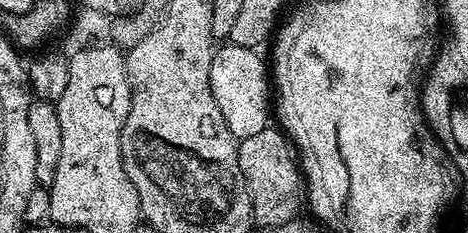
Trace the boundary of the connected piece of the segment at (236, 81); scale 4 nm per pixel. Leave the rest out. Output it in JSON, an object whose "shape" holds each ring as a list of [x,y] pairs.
{"shape":[[[225,44],[216,51],[211,60],[211,92],[227,128],[234,138],[240,140],[263,132],[270,125],[271,118],[271,78],[267,73],[267,62],[257,55],[256,49],[248,46]]]}

